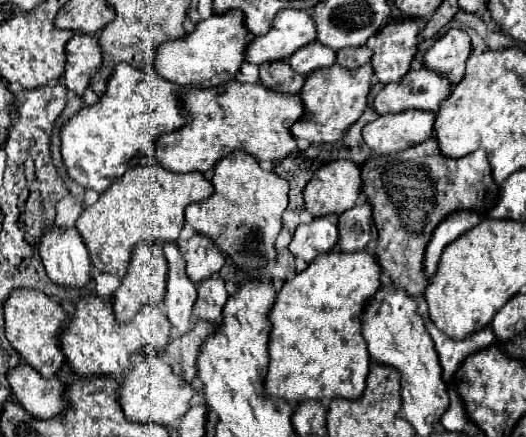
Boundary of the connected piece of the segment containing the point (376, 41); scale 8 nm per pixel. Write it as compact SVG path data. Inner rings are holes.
M397 21L387 23L379 33L375 33L367 47L373 51L371 65L379 83L387 85L393 81L401 81L409 71L409 65L417 53L419 43L419 25L421 21Z

